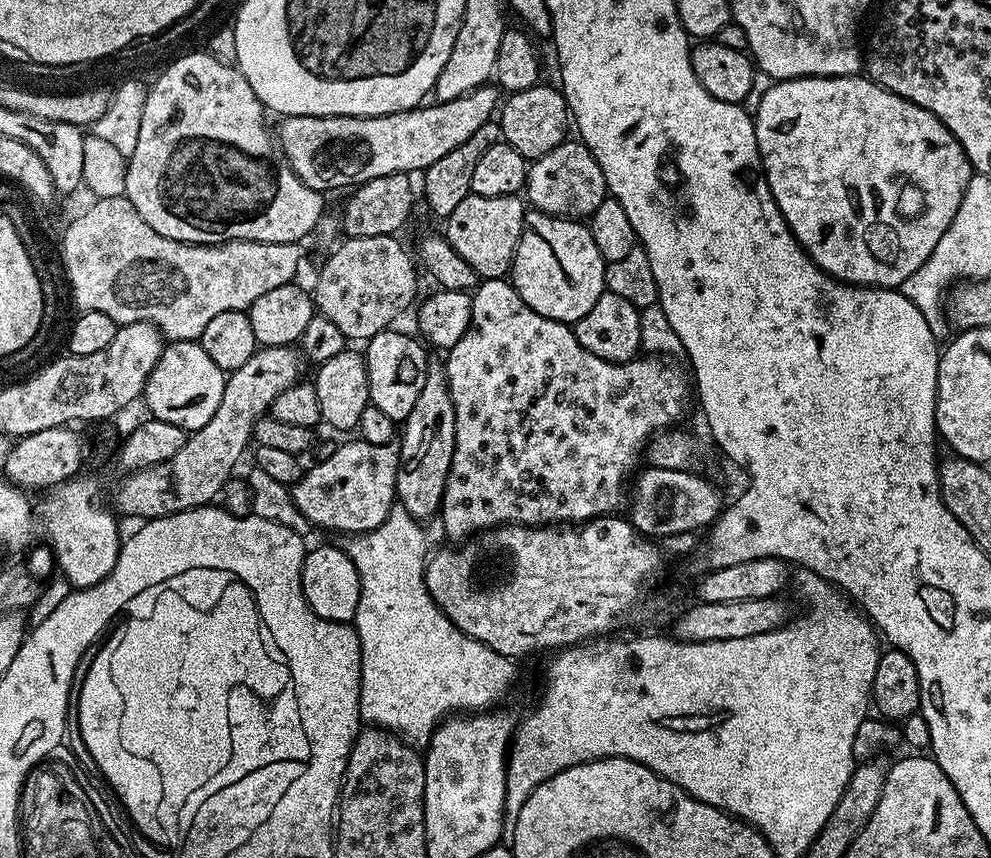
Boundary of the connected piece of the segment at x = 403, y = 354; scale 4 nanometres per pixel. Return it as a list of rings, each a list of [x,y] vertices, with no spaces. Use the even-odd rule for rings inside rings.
[[[396,331],[379,332],[367,341],[368,398],[374,406],[378,406],[378,410],[383,410],[385,414],[390,414],[390,418],[402,422],[410,410],[414,410],[414,402],[418,402],[422,386],[426,386],[430,356],[429,353],[424,353],[425,345],[415,335],[407,336],[404,332]]]

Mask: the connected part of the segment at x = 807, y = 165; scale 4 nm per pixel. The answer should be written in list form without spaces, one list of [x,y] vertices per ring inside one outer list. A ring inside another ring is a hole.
[[[864,74],[803,76],[793,80],[777,80],[763,95],[761,105],[754,115],[754,123],[764,176],[768,179],[778,210],[782,210],[782,218],[786,218],[794,238],[804,248],[807,256],[826,275],[833,276],[835,280],[842,280],[846,284],[899,289],[900,284],[906,282],[906,278],[910,278],[910,274],[914,274],[914,270],[918,270],[918,266],[922,266],[926,258],[930,258],[930,254],[934,254],[938,238],[942,238],[950,222],[954,222],[954,214],[958,214],[958,206],[962,206],[966,186],[974,175],[972,164],[966,158],[958,138],[954,138],[952,131],[933,112],[914,102],[903,100],[901,96],[869,80]]]

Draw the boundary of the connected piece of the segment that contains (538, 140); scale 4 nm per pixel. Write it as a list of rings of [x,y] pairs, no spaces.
[[[541,82],[530,90],[511,93],[499,109],[498,123],[503,143],[514,146],[518,154],[531,162],[542,154],[550,154],[554,146],[564,143],[570,132],[568,103],[564,101],[564,93],[559,87],[551,88],[547,82]]]

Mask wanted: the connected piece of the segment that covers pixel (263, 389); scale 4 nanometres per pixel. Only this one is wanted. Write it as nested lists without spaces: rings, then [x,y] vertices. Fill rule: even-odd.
[[[285,346],[282,348],[257,347],[256,353],[250,358],[250,362],[238,366],[224,381],[224,393],[222,402],[218,402],[218,410],[214,410],[214,418],[206,426],[199,428],[197,432],[191,433],[185,439],[184,445],[179,448],[166,462],[158,462],[149,468],[138,468],[127,473],[128,476],[116,488],[116,493],[112,496],[111,507],[115,509],[121,517],[137,516],[137,521],[157,520],[170,514],[185,512],[191,508],[202,508],[213,503],[212,500],[221,495],[224,491],[224,484],[227,480],[233,479],[236,463],[240,460],[240,455],[248,448],[248,440],[253,439],[256,431],[256,423],[261,416],[271,409],[274,398],[282,394],[291,384],[297,383],[304,372],[306,361],[296,346]]]

